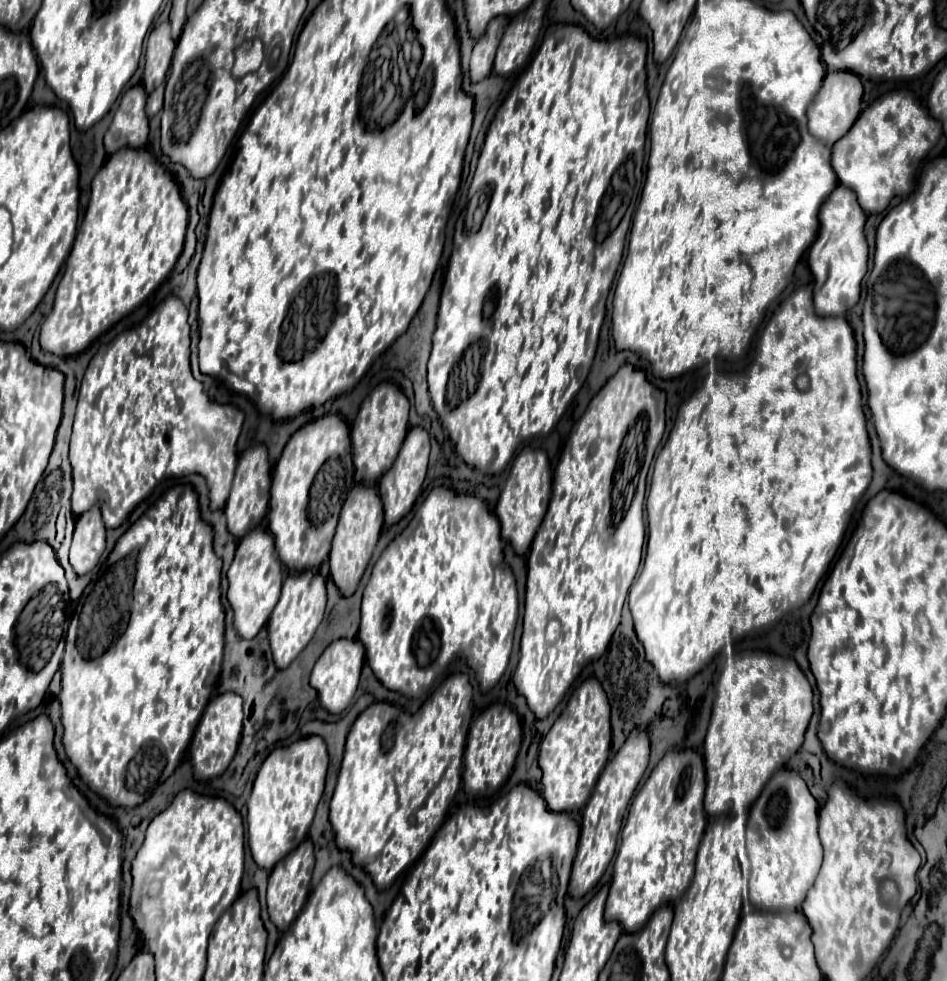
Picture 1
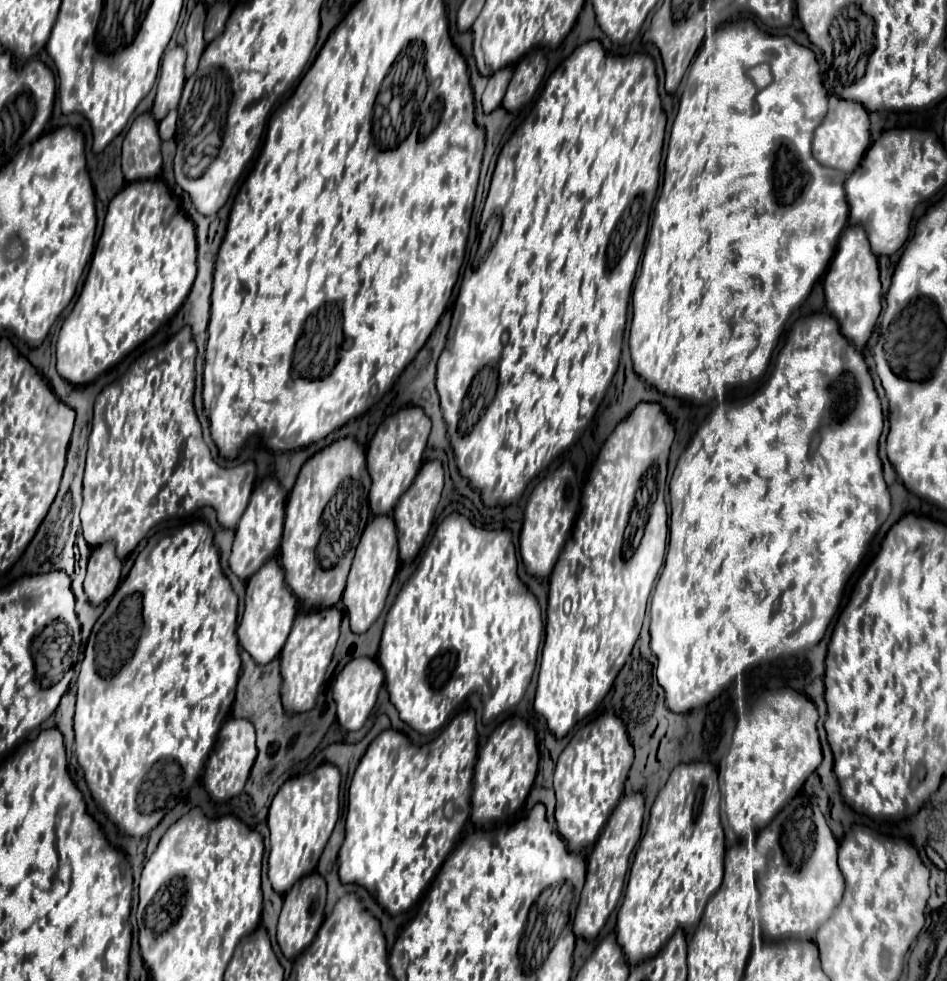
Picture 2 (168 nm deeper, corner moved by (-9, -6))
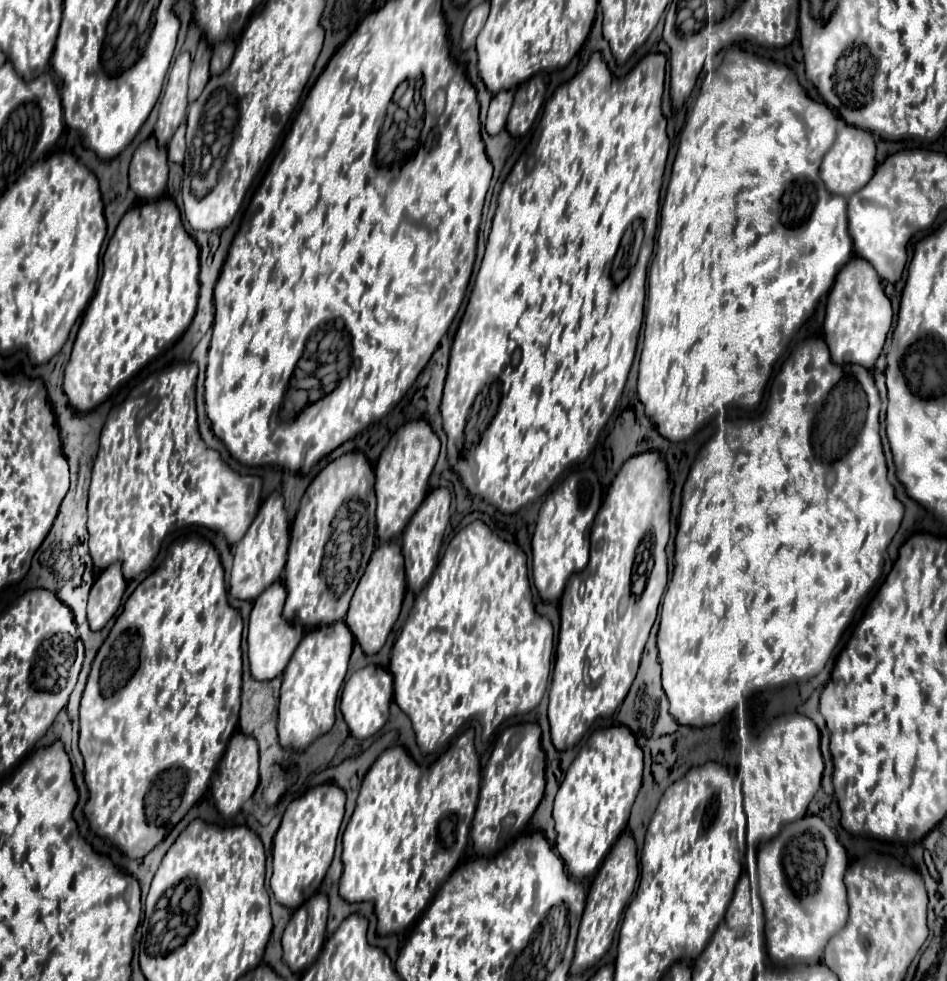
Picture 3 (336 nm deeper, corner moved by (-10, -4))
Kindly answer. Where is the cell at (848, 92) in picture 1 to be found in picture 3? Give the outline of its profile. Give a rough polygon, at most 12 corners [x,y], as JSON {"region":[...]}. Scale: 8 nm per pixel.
{"region":[[844,123],[822,159],[828,191],[848,197],[870,181],[876,145]]}

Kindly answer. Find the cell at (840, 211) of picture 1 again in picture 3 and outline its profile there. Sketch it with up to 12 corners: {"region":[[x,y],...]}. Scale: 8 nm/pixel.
{"region":[[852,257],[828,295],[832,359],[874,369],[892,325],[876,271]]}

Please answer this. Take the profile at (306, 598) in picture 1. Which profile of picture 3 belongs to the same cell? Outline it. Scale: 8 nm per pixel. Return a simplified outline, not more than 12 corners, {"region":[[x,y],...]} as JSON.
{"region":[[302,637],[282,673],[278,737],[306,749],[334,725],[354,637]]}

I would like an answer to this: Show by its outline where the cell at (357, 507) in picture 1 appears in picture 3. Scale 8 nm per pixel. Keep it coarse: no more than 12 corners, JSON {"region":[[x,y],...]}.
{"region":[[376,545],[346,625],[366,655],[398,619],[406,575],[400,545]]}

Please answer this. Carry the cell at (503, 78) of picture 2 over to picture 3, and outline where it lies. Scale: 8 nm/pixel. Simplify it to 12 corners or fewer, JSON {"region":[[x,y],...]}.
{"region":[[514,89],[492,95],[486,131],[496,135],[506,127]]}

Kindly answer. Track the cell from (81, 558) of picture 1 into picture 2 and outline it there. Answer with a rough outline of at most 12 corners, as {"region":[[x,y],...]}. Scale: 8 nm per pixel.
{"region":[[113,543],[93,549],[85,595],[93,607],[115,593],[123,563]]}

